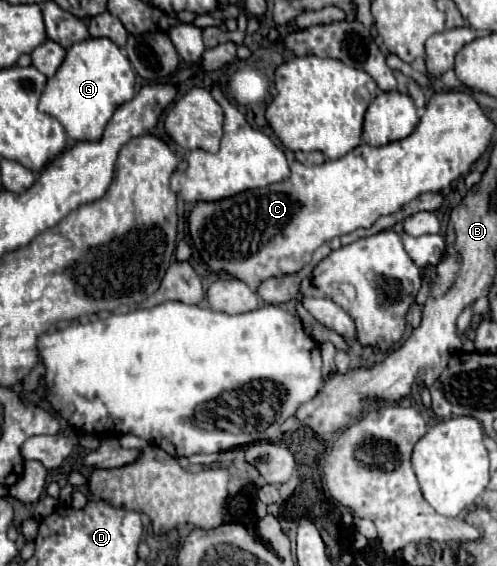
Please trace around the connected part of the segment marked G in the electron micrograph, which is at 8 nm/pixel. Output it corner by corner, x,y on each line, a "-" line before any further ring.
90,37
66,49
64,63
48,79
38,107
56,117
74,141
98,141
112,113
134,97
134,81
132,65
120,47
106,37

